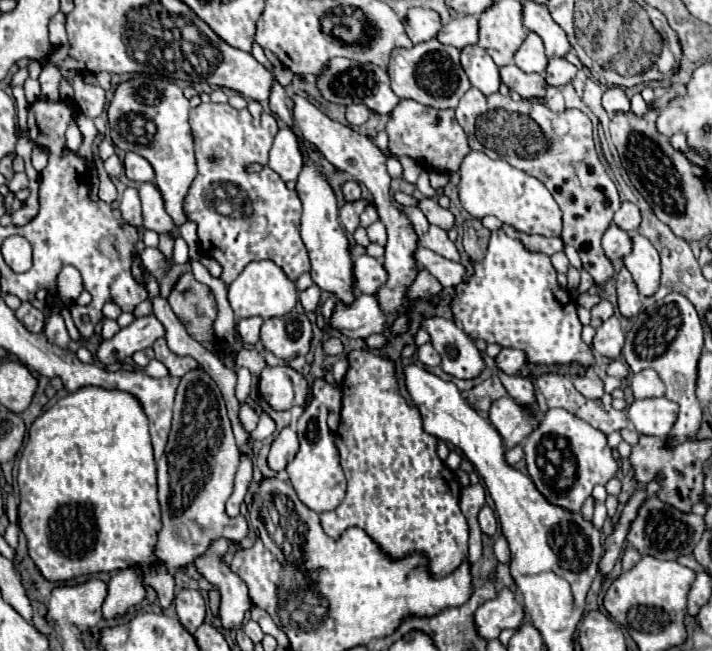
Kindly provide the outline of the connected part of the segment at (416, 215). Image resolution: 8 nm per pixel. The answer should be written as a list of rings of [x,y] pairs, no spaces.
[[[410,206],[410,208],[400,208],[408,218],[410,218],[410,222],[412,222],[412,228],[414,228],[414,232],[418,234],[418,238],[422,238],[426,232],[428,232],[428,220],[426,220],[426,216],[416,208],[416,206]]]

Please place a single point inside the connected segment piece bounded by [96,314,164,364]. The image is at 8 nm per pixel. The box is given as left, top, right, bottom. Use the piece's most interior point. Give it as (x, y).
(143, 332)

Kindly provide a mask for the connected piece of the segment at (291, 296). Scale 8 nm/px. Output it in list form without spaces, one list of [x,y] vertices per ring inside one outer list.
[[[258,260],[258,262],[250,262],[242,270],[242,274],[228,286],[228,302],[236,318],[260,316],[262,320],[266,320],[266,318],[288,314],[296,306],[298,294],[296,294],[296,284],[286,278],[282,268],[278,268],[270,260]]]

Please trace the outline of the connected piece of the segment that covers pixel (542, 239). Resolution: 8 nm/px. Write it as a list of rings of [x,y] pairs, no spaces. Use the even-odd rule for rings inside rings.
[[[504,224],[502,230],[512,236],[512,238],[518,238],[522,242],[526,242],[526,246],[530,246],[530,250],[538,250],[538,252],[544,252],[548,256],[552,256],[554,252],[560,252],[564,248],[564,242],[560,238],[548,238],[548,236],[538,236],[538,234],[526,234],[526,232],[520,232],[516,230],[514,226],[508,226]]]

